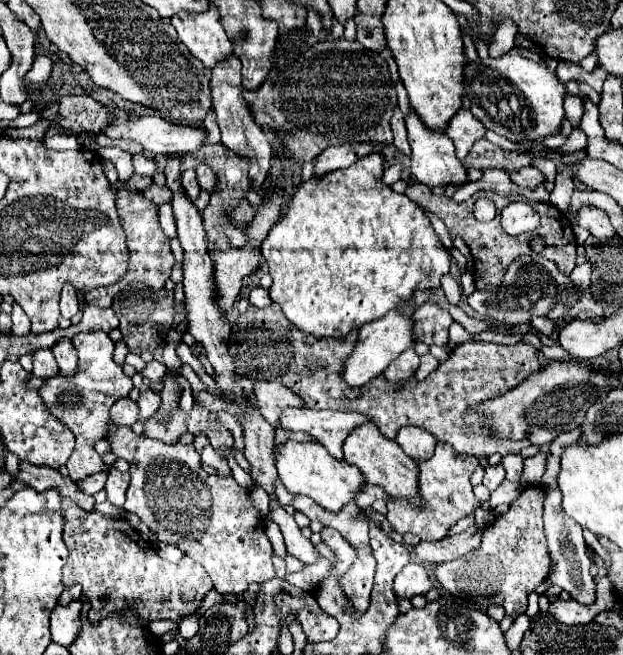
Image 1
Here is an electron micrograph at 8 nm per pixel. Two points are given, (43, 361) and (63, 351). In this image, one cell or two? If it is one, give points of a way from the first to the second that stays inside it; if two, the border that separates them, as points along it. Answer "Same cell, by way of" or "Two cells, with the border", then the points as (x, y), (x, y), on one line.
Two cells, with the border (51, 348), (53, 356), (56, 358), (59, 367), (59, 372)

